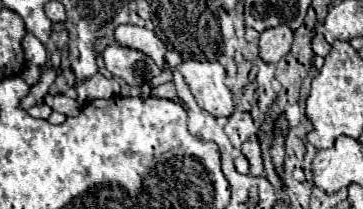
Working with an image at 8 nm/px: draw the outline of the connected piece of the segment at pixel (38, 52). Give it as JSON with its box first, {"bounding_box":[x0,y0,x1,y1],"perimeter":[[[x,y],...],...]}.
{"bounding_box":[22,30,47,66],"perimeter":[[[27,30],[22,40],[22,47],[25,53],[27,61],[37,64],[37,66],[43,66],[47,62],[47,52],[45,52],[45,46]]]}

